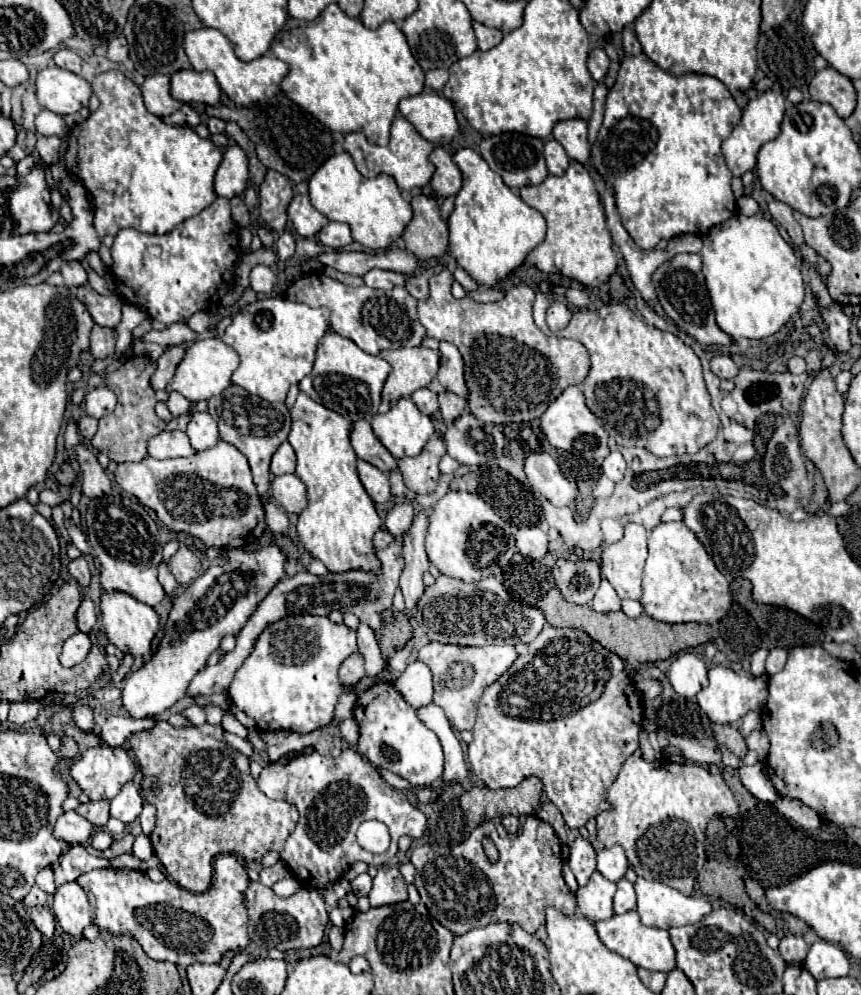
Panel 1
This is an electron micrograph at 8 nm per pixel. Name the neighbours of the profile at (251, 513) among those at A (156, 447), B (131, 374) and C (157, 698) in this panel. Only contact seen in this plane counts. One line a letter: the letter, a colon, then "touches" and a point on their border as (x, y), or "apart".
A: touches (171, 457)
B: touches (133, 461)
C: touches (237, 547)

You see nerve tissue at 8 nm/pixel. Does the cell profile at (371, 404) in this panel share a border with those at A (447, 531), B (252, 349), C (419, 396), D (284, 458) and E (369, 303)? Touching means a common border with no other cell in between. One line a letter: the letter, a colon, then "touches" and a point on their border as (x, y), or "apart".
A: apart
B: touches (314, 356)
C: apart
D: apart
E: touches (353, 342)

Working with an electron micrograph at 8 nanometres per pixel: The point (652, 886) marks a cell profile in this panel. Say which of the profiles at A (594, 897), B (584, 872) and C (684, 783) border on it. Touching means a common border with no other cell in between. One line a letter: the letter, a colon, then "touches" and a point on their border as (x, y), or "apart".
A: apart
B: apart
C: touches (666, 883)

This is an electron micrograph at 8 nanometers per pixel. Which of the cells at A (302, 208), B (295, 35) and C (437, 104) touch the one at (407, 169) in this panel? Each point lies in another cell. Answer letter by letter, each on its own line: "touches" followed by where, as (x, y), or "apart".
A: apart
B: touches (367, 138)
C: touches (417, 130)

